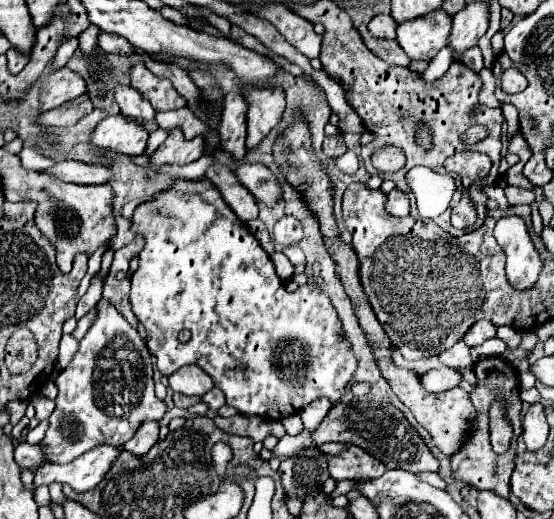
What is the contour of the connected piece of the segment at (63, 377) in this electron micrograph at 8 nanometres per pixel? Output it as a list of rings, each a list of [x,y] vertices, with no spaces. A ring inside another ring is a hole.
[[[106,298],[96,304],[96,310],[98,316],[82,338],[74,360],[56,378],[56,410],[42,440],[50,462],[72,462],[100,444],[124,446],[142,422],[158,422],[166,414],[166,402],[154,394],[152,360],[136,328]],[[112,402],[116,402],[116,410]]]

